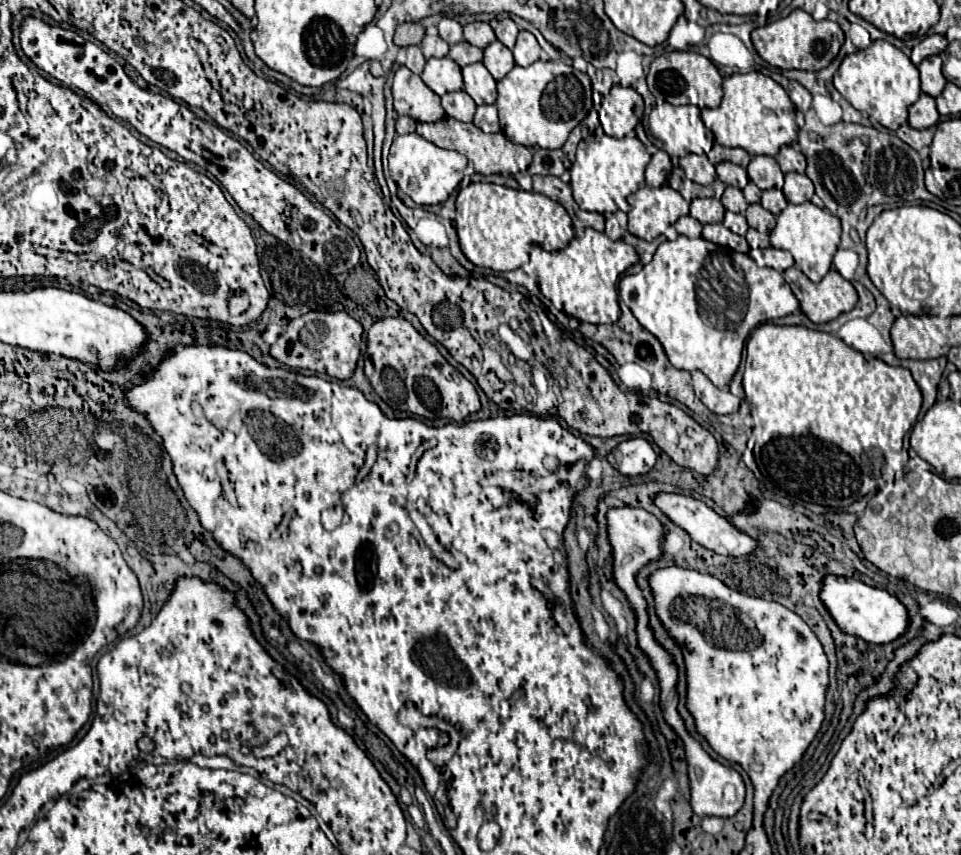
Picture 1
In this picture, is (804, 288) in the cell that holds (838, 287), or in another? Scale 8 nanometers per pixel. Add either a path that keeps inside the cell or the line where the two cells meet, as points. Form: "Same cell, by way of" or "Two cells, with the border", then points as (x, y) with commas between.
Same cell, by way of (826, 293)

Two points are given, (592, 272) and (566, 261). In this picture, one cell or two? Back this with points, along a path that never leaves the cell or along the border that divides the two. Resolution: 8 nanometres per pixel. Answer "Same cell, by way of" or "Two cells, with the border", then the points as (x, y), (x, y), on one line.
Same cell, by way of (578, 278)

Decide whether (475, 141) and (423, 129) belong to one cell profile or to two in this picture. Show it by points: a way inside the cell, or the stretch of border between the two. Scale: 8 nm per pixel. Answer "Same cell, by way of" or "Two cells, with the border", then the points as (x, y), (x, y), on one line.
Same cell, by way of (475, 145)

